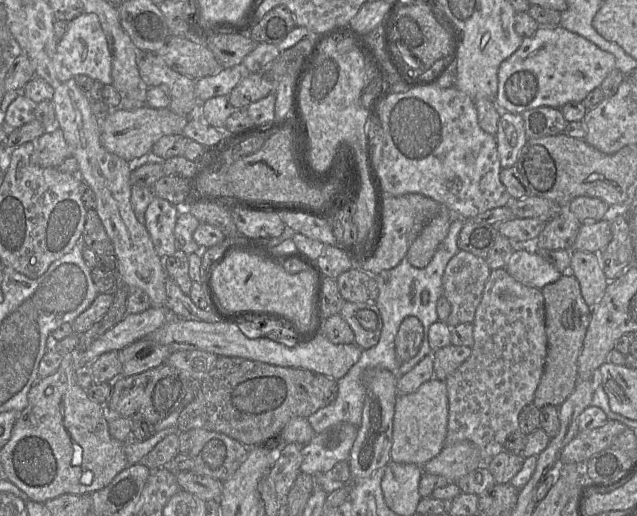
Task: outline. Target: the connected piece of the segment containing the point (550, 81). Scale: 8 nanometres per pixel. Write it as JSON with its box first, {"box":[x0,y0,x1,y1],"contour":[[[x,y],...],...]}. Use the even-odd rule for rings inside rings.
{"box":[495,26,615,113],"contour":[[[540,26],[531,37],[523,38],[520,47],[498,69],[495,102],[509,113],[549,106],[561,108],[569,102],[582,102],[615,68],[613,54],[600,49],[584,37],[562,26]]]}

